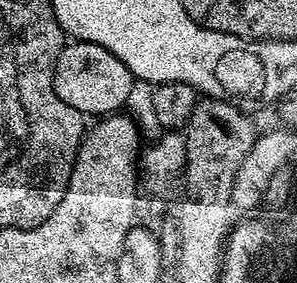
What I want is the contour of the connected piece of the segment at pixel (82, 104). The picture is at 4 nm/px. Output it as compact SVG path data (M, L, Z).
M75 40L64 45L55 65L55 91L57 96L61 96L61 100L69 108L81 112L84 116L91 116L91 114L106 116L122 111L123 105L131 98L131 82L133 83L133 75L129 67L117 56L113 56L113 52L109 52L103 46L98 46L92 42Z

